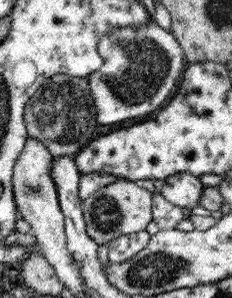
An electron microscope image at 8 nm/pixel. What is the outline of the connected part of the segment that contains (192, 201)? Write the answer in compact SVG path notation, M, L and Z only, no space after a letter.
M181 172L164 179L160 193L171 203L181 208L197 208L204 184L197 176Z

